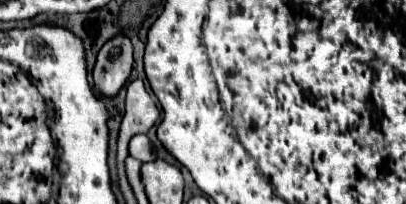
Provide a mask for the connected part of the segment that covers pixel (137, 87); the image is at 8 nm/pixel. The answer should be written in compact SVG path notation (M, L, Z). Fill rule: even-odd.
M133 79L127 85L127 103L125 103L125 115L119 127L117 137L117 183L119 187L129 187L123 171L123 163L127 157L127 143L137 133L147 133L155 121L159 119L159 109L151 95L145 89L145 83L141 79Z

